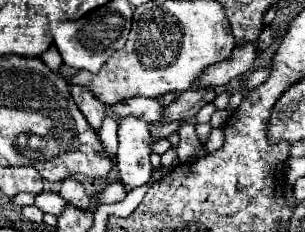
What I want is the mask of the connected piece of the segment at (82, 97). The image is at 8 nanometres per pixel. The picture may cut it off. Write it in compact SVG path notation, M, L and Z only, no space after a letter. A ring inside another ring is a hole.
M72 86L72 98L78 104L80 112L86 116L86 120L90 122L90 126L98 130L106 116L106 106L92 92L88 92L86 86Z

